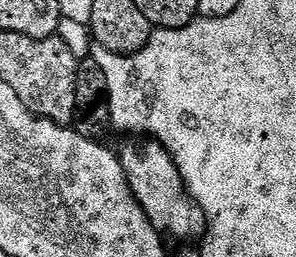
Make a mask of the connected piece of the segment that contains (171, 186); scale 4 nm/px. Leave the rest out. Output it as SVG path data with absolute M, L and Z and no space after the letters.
M154 141L135 142L139 143L131 143L121 151L121 158L129 185L137 201L145 209L149 221L164 236L172 235L175 239L183 239L179 241L202 240L207 230L207 219L199 204L187 192L185 181L171 159L170 153Z

